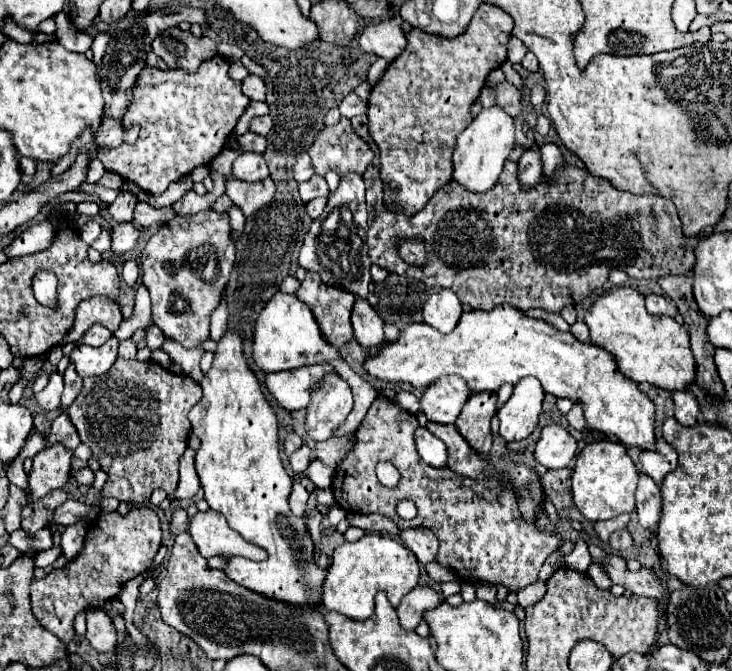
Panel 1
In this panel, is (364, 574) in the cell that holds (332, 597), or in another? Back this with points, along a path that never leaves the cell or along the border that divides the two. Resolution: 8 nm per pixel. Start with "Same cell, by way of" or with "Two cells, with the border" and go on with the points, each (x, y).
Same cell, by way of (346, 586)

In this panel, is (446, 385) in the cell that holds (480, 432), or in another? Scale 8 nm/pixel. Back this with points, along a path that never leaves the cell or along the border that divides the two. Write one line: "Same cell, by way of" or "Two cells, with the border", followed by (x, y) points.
Two cells, with the border (454, 424), (457, 421), (457, 418), (460, 416), (463, 406), (467, 403), (467, 400), (470, 400), (472, 393)

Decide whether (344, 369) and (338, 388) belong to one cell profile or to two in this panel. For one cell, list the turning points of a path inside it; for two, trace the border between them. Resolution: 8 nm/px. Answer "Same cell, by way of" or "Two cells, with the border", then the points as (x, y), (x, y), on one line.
Two cells, with the border (333, 437), (333, 432), (345, 422), (354, 404), (349, 384), (342, 378), (341, 374), (334, 371)

